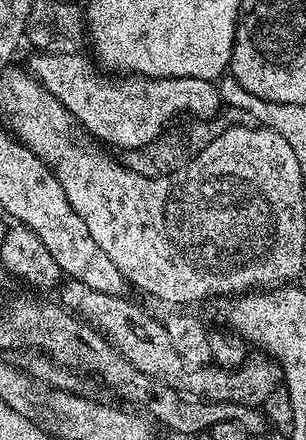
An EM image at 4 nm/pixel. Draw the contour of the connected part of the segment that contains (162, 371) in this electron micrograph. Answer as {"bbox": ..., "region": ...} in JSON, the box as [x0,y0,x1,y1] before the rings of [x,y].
{"bbox":[58,278,281,407],"region":[[[67,278],[58,287],[58,301],[72,314],[92,325],[133,368],[137,368],[145,376],[156,378],[187,396],[202,396],[212,402],[236,402],[239,406],[262,407],[263,402],[281,386],[281,371],[278,362],[268,358],[262,352],[255,352],[243,365],[235,370],[224,370],[214,364],[191,368],[185,372],[181,356],[177,356],[177,348],[169,341],[169,332],[162,321],[158,322],[151,314],[146,314],[127,296],[109,296],[105,292],[97,292],[89,288],[89,284],[81,284],[81,280]]]}

